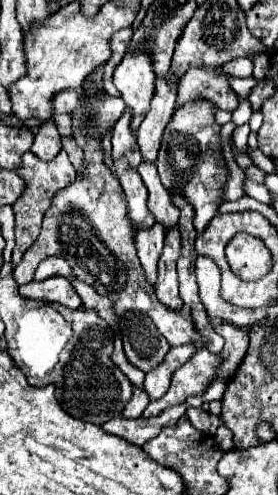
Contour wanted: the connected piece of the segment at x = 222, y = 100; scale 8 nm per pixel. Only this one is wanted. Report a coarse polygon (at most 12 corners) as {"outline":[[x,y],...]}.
{"outline":[[191,67],[181,77],[177,107],[203,97],[225,111],[239,99],[223,67]]}

